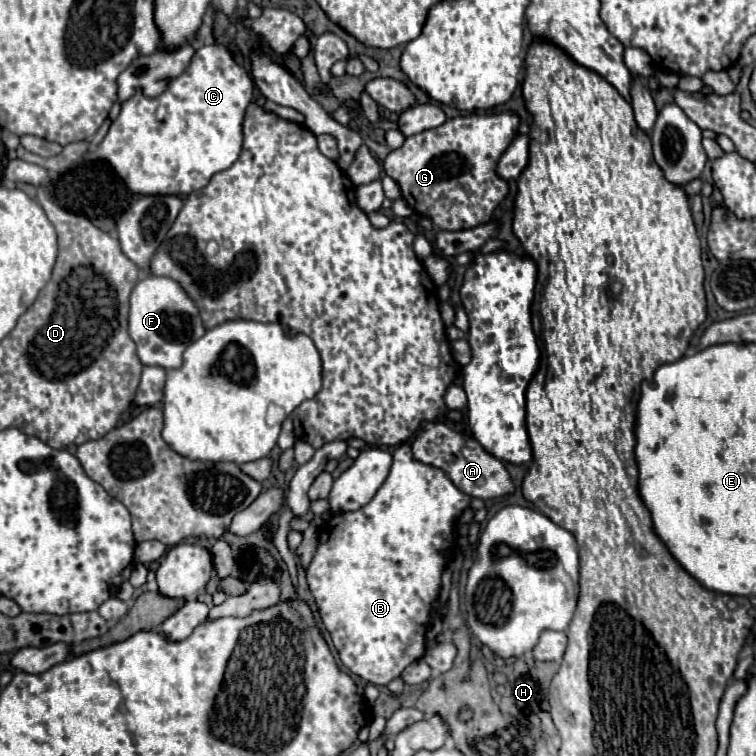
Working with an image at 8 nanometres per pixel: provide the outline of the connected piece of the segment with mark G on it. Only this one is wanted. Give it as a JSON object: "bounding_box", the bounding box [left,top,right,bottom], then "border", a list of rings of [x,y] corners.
{"bounding_box":[384,113,516,231],"border":[[[516,113],[454,117],[438,129],[406,137],[404,145],[390,151],[384,171],[402,191],[412,211],[426,215],[444,231],[472,229],[490,221],[496,205],[506,197],[508,185],[496,175],[496,161],[516,137]]]}

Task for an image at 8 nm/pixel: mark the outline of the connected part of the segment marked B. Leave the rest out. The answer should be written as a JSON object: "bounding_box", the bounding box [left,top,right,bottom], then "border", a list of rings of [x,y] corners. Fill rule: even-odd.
{"bounding_box":[306,443,470,685],"border":[[[402,443],[394,451],[390,475],[374,499],[362,509],[336,513],[324,523],[318,537],[320,545],[316,557],[308,565],[306,577],[334,647],[352,673],[374,685],[388,685],[404,671],[404,667],[424,655],[424,631],[430,621],[430,603],[438,595],[442,569],[446,567],[450,549],[456,543],[452,527],[456,517],[468,505],[470,497],[464,495],[442,469],[416,461],[410,445]]]}

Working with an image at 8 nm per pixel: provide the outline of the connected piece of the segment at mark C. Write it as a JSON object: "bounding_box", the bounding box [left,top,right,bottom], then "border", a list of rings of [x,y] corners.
{"bounding_box":[84,43,254,195],"border":[[[218,43],[198,49],[188,69],[190,71],[176,77],[162,95],[148,99],[138,91],[124,101],[120,115],[112,121],[102,143],[94,151],[88,151],[84,159],[110,163],[126,187],[138,195],[188,195],[206,187],[214,173],[228,169],[242,151],[244,109],[252,101],[254,83],[250,75],[234,63],[230,51]]]}

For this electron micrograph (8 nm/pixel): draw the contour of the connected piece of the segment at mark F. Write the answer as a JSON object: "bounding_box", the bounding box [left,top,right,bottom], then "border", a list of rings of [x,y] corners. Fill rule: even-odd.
{"bounding_box":[130,275,206,369],"border":[[[148,275],[138,281],[130,295],[130,337],[134,339],[138,357],[144,365],[178,369],[186,347],[204,333],[206,329],[202,325],[200,311],[178,281],[158,275]]]}

